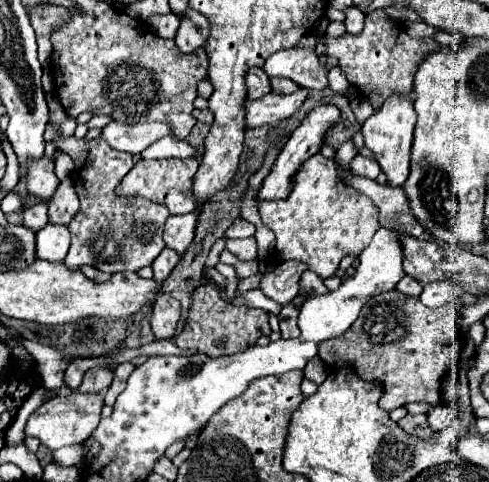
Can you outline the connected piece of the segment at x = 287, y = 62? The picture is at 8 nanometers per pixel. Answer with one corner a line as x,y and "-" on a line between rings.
285,49
271,55
263,71
269,77
289,77
299,87
325,89
327,73
313,49

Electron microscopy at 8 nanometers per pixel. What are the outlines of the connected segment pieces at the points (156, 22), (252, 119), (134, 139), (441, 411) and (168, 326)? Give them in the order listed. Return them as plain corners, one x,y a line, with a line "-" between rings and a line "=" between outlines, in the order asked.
165,13
165,15
151,15
147,23
165,39
173,39
175,31
179,27
179,17
175,13
=
297,89
291,95
277,95
267,93
261,99
245,99
245,125
247,127
259,127
259,125
271,125
283,119
289,119
295,109
303,103
307,97
305,89
=
109,123
101,129
101,139
105,139
113,149
125,153
141,153
153,141
171,133
169,125
163,123
=
441,403
441,405
437,405
433,411
429,411
427,417
429,417
431,429
443,431
443,429
447,429
447,427
453,423
453,419
457,417
457,409
451,407
451,405
=
159,293
151,309
151,329
157,339
171,339
181,315
179,301
169,293

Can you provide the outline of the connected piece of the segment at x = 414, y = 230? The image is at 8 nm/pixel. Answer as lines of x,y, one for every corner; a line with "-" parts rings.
349,175
345,181
359,193
367,195
377,207
379,207
379,223
381,227
387,229
397,229
403,231
411,237
419,237
425,229
421,223
415,221
411,209
409,209
409,199
405,197
403,187
391,187
391,185
379,185
373,179
365,179
359,175

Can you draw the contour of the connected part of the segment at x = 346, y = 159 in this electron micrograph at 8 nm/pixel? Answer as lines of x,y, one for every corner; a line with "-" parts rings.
353,140
346,141
338,148
336,157
340,161
340,167
343,171
350,169
350,162
357,154

